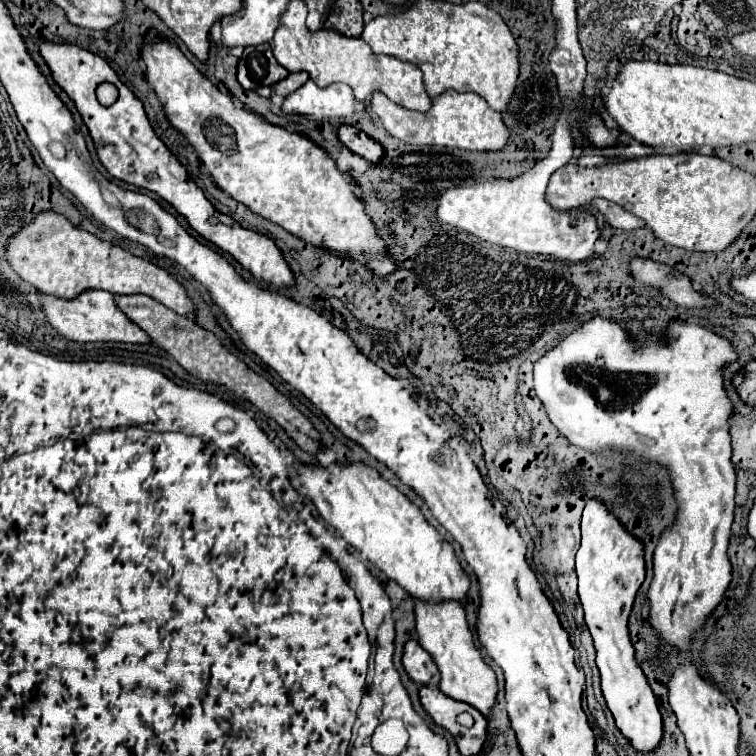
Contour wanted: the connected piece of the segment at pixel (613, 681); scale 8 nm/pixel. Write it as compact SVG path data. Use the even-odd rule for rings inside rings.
M588 500L582 514L582 546L576 554L578 596L584 606L588 630L596 646L596 664L602 680L602 694L612 712L618 730L640 754L660 748L664 728L656 698L646 676L634 660L634 648L628 636L628 616L634 596L644 582L644 544L632 536L620 520L600 502Z

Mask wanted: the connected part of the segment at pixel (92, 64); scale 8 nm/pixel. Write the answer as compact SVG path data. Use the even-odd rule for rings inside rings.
M42 42L40 44L40 54L44 56L46 64L52 70L54 80L64 88L64 92L76 102L78 112L82 114L84 124L90 130L90 136L96 144L98 158L102 166L108 170L110 176L124 180L128 184L134 184L138 188L146 188L166 202L170 202L176 212L180 212L188 224L206 240L222 248L224 252L232 254L234 260L248 270L256 280L272 284L272 286L282 286L282 288L294 288L296 278L290 266L284 260L282 250L278 246L262 236L256 234L254 230L242 228L236 220L232 220L226 214L220 214L210 200L204 196L204 192L196 186L196 182L188 176L186 168L170 154L166 144L154 134L142 102L132 94L128 86L124 86L118 78L118 74L110 68L110 64L100 58L98 54L92 54L84 48L72 46L72 44L52 44L52 42ZM102 82L112 82L120 96L112 106L102 106L96 100L96 88Z

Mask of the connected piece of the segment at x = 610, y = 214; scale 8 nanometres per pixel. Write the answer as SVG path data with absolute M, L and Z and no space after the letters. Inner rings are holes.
M594 198L594 202L590 202L594 208L598 208L598 212L606 218L606 222L614 228L622 228L622 230L634 230L634 228L640 228L644 226L644 222L640 218L636 218L634 214L626 212L622 206L610 202L610 200L604 200L604 198Z

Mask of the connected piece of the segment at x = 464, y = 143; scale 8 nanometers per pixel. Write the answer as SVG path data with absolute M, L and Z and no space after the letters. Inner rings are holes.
M446 90L440 96L432 98L432 108L428 112L406 110L390 102L384 94L374 92L370 98L372 110L380 116L384 128L394 134L398 140L408 144L430 144L430 146L446 146L446 148L462 148L462 150L502 150L510 132L502 122L500 112L488 108L486 100L482 100L474 92L456 92Z

